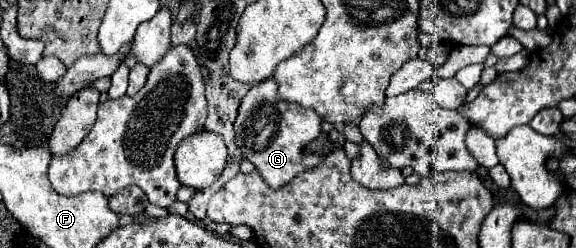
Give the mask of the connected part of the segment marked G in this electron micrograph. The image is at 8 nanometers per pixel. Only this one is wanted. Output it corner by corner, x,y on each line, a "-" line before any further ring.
266,79
260,85
254,85
240,103
234,123
236,145
242,149
244,159
254,163
266,185
280,189
290,183
294,175
314,165
314,153
308,153
306,145
320,135
320,125
322,119
316,111
280,101
276,93
276,81

